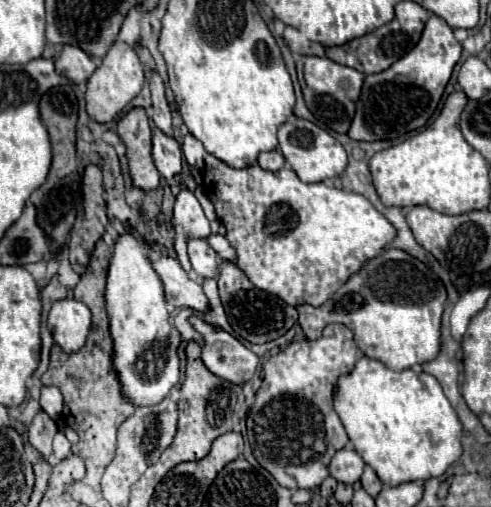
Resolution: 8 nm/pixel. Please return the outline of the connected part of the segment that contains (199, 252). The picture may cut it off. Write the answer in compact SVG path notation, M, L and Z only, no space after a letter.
M201 239L189 241L189 259L191 259L195 273L201 279L215 279L217 271L221 271L221 263L223 263L205 239L203 241Z

